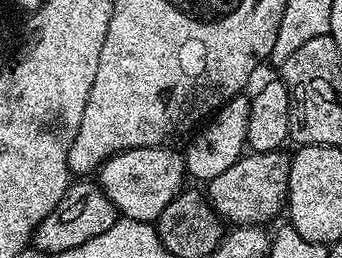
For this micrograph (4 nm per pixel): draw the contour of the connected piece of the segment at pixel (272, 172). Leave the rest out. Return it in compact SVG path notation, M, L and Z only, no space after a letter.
M287 151L253 152L240 157L230 170L222 170L218 178L207 181L206 195L221 221L232 226L267 225L276 215L283 213L288 199L290 156Z

